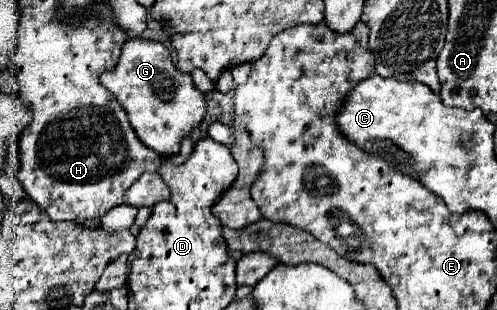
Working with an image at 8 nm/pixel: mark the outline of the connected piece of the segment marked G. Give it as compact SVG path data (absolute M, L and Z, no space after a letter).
M128 36L122 46L118 64L104 72L100 82L126 110L138 138L162 156L178 154L182 136L190 134L206 112L204 94L194 86L190 74L178 72L178 68L172 64L170 50L156 40Z

